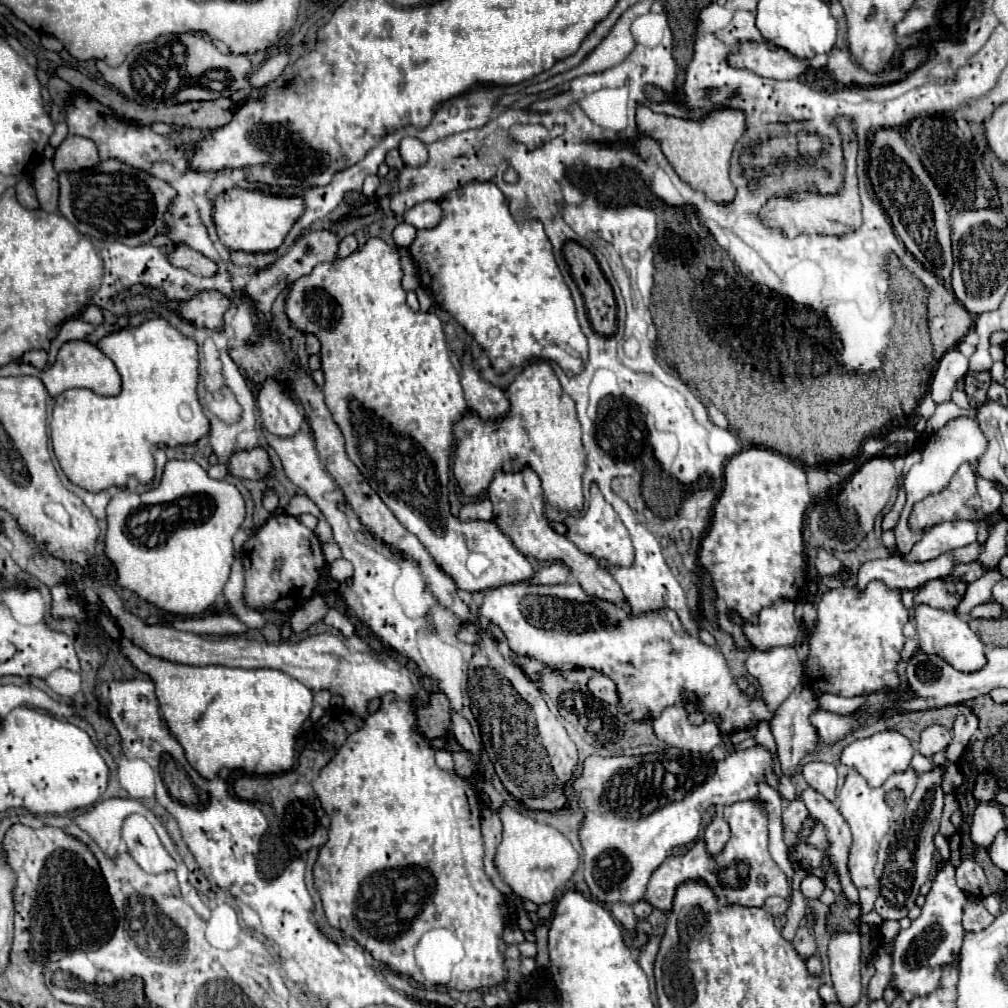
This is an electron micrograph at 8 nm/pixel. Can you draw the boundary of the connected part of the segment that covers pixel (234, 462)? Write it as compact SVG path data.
M253 448L253 450L235 452L231 456L227 468L229 468L229 474L235 478L261 480L271 470L271 462L263 448Z

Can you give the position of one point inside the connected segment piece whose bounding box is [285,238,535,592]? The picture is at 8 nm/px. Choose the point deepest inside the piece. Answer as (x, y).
(389, 383)

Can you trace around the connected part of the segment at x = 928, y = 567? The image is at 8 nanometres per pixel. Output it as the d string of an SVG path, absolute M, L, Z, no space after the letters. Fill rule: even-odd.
M973 542L973 544L967 544L967 546L963 546L963 548L951 550L951 552L943 554L943 556L939 556L939 558L935 558L935 560L929 560L929 562L913 562L913 564L909 564L901 554L889 556L889 558L883 558L883 560L871 560L871 562L867 562L867 564L861 566L855 588L857 588L859 592L863 592L869 582L881 580L887 588L893 588L893 590L899 590L899 592L915 590L915 588L925 586L925 584L927 584L929 580L933 580L933 578L945 578L945 576L953 570L953 566L955 566L957 562L973 562L973 560L977 560L979 554L981 554L981 550L983 550L983 544L981 544L981 542Z

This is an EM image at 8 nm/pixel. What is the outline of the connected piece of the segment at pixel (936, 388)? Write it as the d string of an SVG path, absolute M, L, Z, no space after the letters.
M949 350L941 362L939 362L939 370L933 376L931 382L931 398L935 404L943 404L947 400L951 400L951 392L957 388L957 384L965 378L965 374L969 372L969 360L957 350Z

